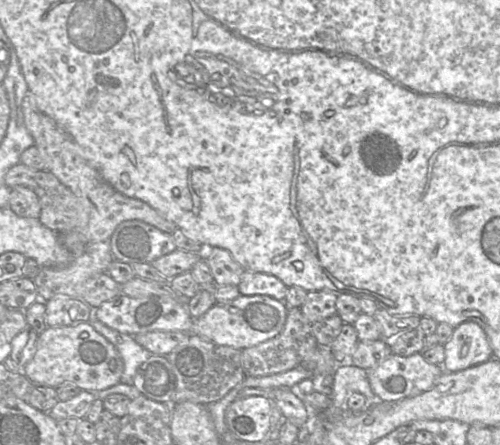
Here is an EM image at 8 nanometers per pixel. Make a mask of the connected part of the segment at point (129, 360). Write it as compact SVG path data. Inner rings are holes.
M96 318L91 319L89 323L98 331L98 333L111 342L119 352L124 364L121 382L133 384L133 379L137 370L153 354L139 345L134 340L133 336L111 329Z

